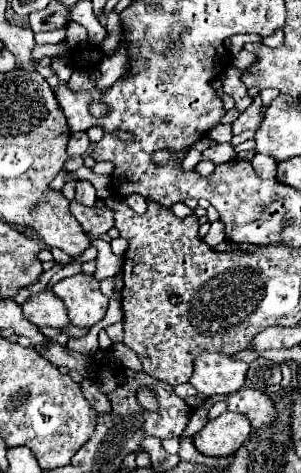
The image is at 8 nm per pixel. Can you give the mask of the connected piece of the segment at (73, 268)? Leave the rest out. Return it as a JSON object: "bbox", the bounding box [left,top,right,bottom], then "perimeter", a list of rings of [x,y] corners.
{"bbox":[47,263,82,290],"perimeter":[[[71,263],[66,266],[64,266],[62,269],[60,269],[54,276],[50,279],[47,289],[51,290],[52,286],[56,284],[56,282],[60,281],[64,277],[70,277],[75,274],[82,272],[82,264],[81,263]]]}

